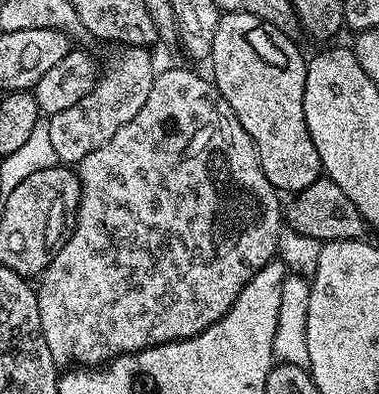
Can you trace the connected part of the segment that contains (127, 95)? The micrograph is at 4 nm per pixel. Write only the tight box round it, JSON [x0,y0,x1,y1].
[46,46,153,165]

